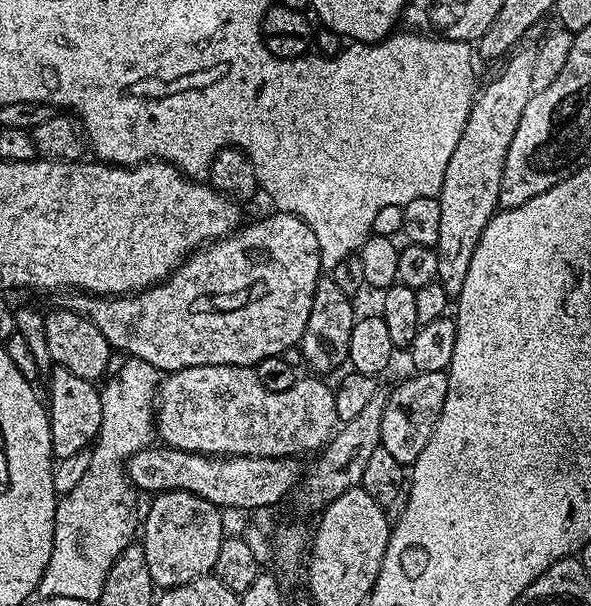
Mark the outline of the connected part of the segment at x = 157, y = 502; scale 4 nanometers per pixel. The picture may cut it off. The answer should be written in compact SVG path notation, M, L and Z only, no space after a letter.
M167 490L164 494L156 495L150 502L153 503L150 504L149 511L146 514L144 511L143 514L143 530L145 526L143 545L147 556L147 572L151 572L154 587L182 586L196 578L212 575L215 560L219 560L221 540L227 534L227 530L221 527L222 511L207 500L182 490Z

